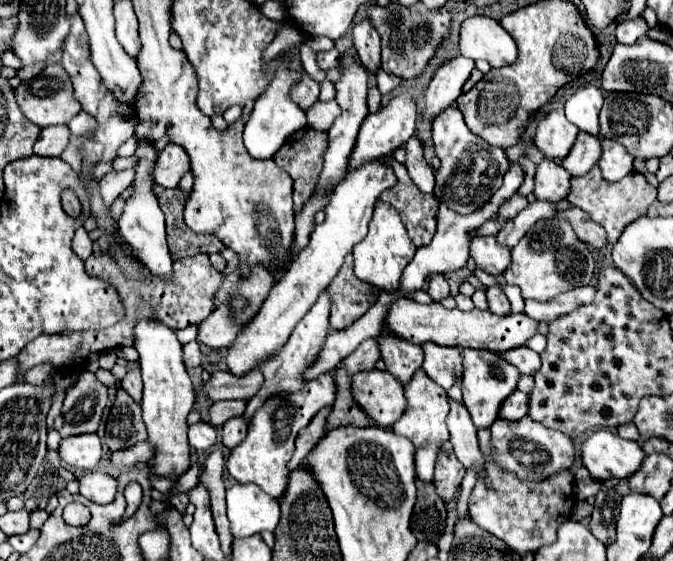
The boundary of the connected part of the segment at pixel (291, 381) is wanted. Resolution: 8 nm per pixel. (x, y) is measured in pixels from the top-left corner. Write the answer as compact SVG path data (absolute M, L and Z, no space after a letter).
M323 291L317 299L317 303L309 309L309 313L297 323L297 327L293 329L287 345L267 363L263 363L259 369L265 375L265 383L261 387L261 391L247 401L247 409L245 409L245 417L251 419L251 413L255 409L259 409L259 405L263 405L263 401L267 401L267 397L273 397L275 393L297 393L299 389L303 389L303 385L307 381L303 381L303 369L307 369L307 365L311 365L311 361L315 361L315 357L319 355L319 349L323 347L323 341L329 333L329 295L327 291Z

